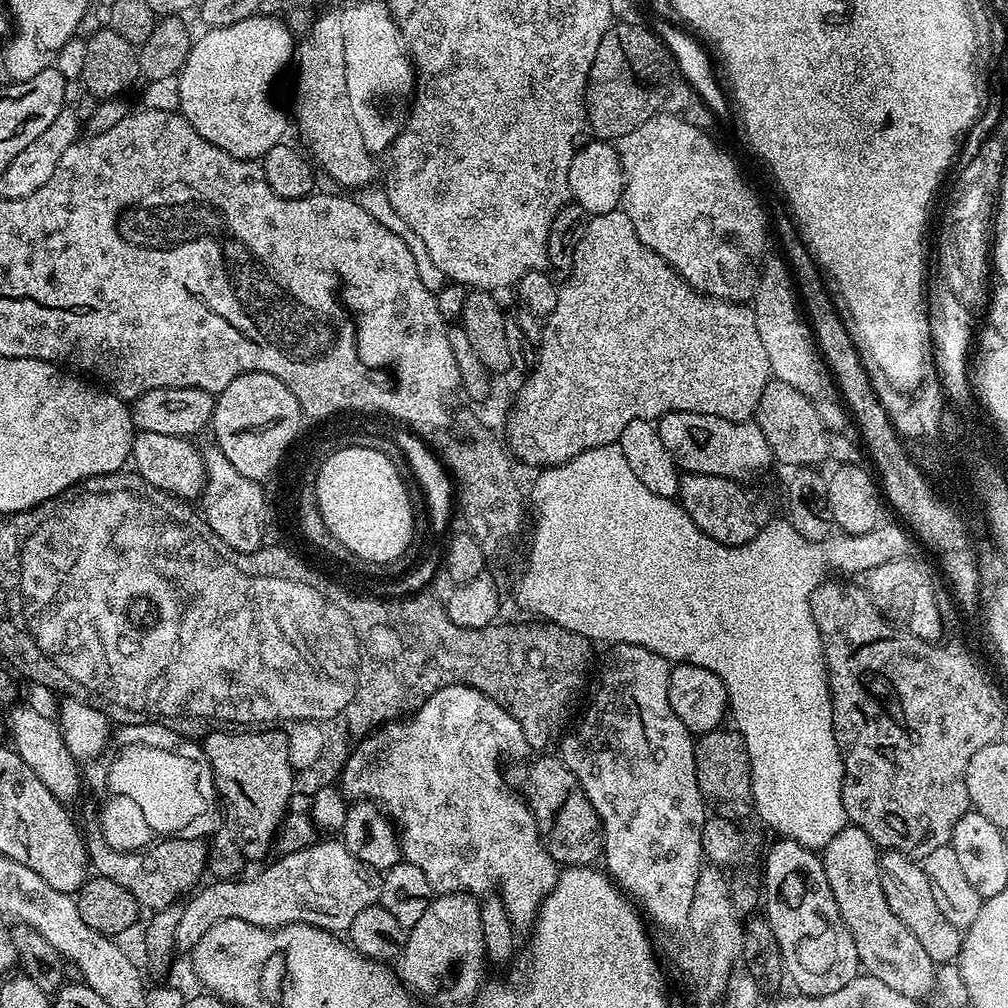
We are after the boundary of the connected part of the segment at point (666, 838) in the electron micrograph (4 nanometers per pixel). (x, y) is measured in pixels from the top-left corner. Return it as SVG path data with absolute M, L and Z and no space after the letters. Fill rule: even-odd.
M618 644L611 651L612 669L608 672L608 685L601 690L600 697L596 700L596 705L576 725L573 723L563 733L558 744L558 749L560 748L561 752L559 752L559 755L562 757L565 766L578 778L586 798L590 798L590 806L594 806L594 810L600 819L603 867L612 879L620 885L621 889L643 909L651 923L653 920L660 928L678 928L677 930L680 930L688 923L691 903L694 902L695 886L698 883L701 867L706 860L706 851L704 849L706 805L698 786L694 736L686 726L682 726L682 718L678 718L678 714L674 714L674 710L670 710L670 694L668 693L669 661L662 659L658 654L654 654L642 646L634 646L633 644Z

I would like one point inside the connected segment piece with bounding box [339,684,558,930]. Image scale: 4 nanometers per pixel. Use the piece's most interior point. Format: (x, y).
(435, 773)

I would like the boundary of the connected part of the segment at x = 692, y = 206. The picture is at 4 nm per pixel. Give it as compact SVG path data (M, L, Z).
M658 115L643 122L636 130L630 131L618 141L618 151L620 154L620 164L624 167L624 198L622 210L630 218L638 238L654 254L658 254L666 261L686 281L690 287L697 288L706 296L715 296L717 300L731 300L733 302L748 302L753 299L756 287L760 280L760 267L757 258L763 257L766 252L764 239L770 236L770 224L764 221L764 208L760 205L758 197L752 193L750 185L744 181L744 176L740 173L740 168L708 137L709 133L698 126L690 126L690 122L684 120L683 115Z

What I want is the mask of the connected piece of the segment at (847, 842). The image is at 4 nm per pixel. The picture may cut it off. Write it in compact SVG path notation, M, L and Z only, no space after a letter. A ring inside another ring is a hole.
M849 824L823 849L822 859L830 888L841 916L851 930L865 973L885 982L900 994L922 1000L935 989L937 965L890 908L882 890L879 853L878 846L864 830Z

